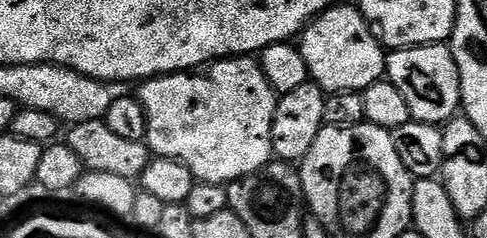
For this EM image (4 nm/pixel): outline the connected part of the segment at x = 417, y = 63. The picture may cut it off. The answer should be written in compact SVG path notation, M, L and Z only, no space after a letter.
M449 44L421 45L393 50L386 58L385 76L404 97L413 120L441 126L459 112L462 103L460 75Z

